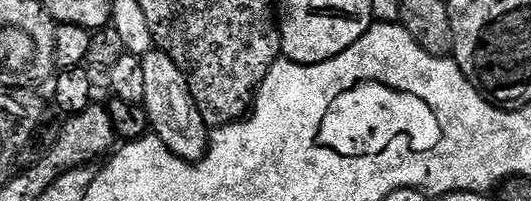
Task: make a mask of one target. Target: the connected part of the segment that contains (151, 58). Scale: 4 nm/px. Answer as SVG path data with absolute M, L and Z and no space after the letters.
M160 51L144 54L143 71L147 75L147 95L143 106L152 132L177 157L194 163L200 161L209 152L211 129L197 106L193 92L189 90L189 79L185 72Z

